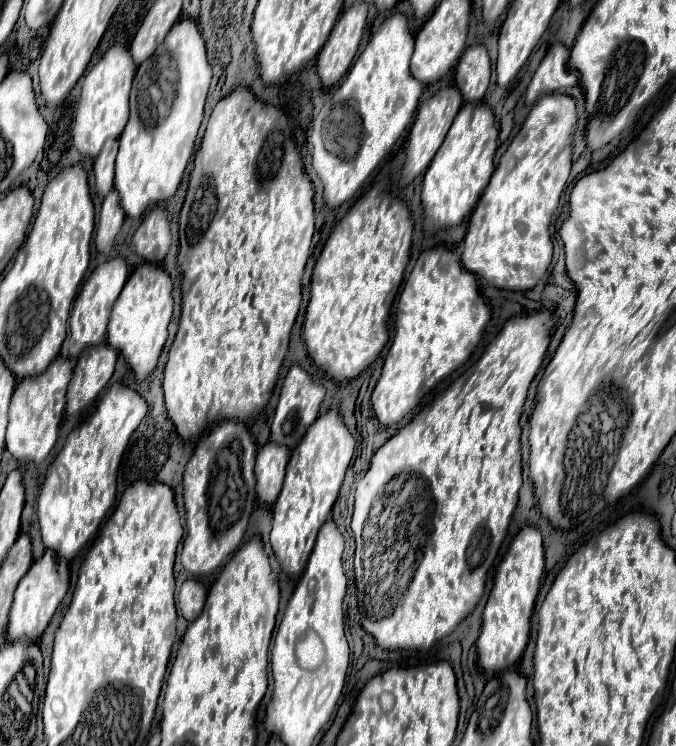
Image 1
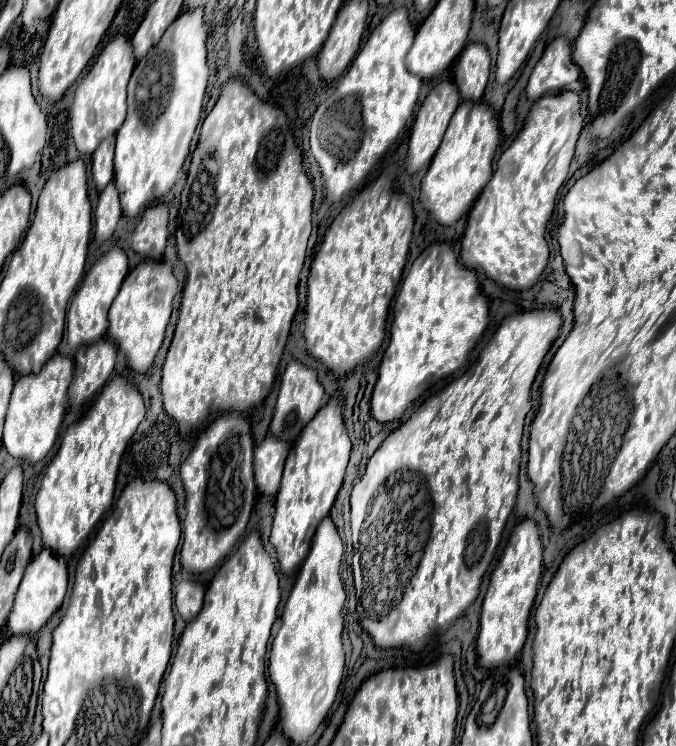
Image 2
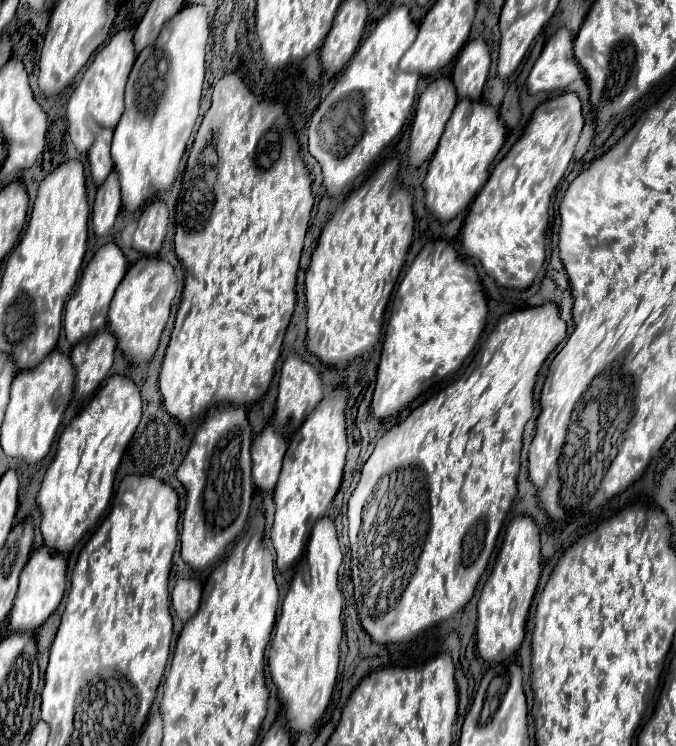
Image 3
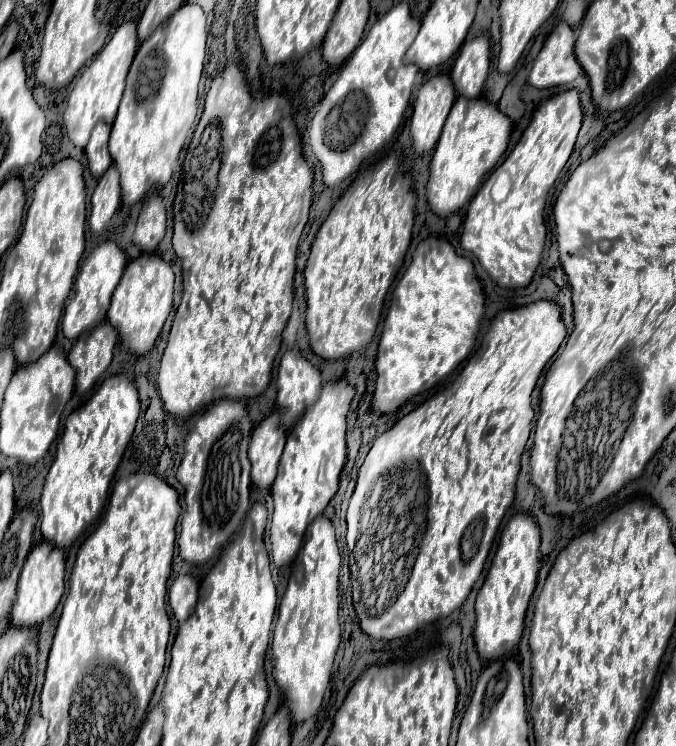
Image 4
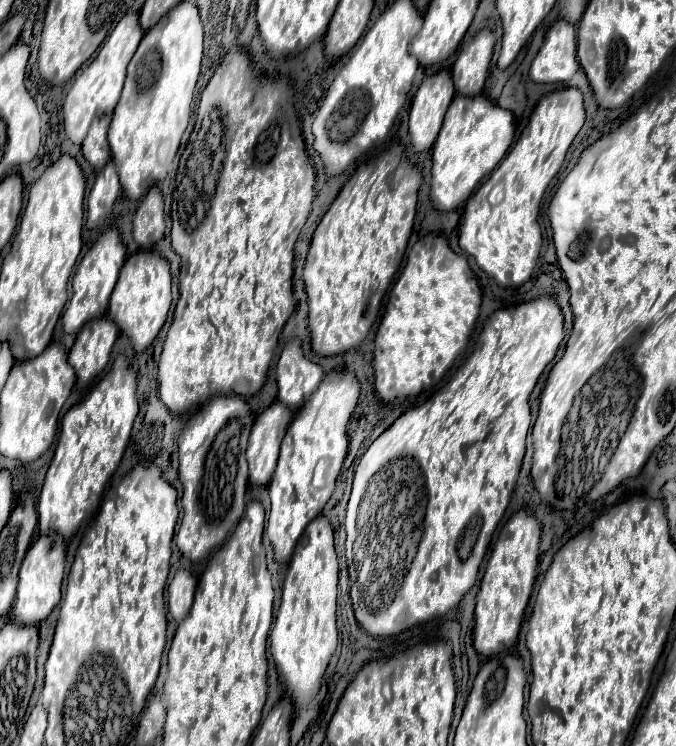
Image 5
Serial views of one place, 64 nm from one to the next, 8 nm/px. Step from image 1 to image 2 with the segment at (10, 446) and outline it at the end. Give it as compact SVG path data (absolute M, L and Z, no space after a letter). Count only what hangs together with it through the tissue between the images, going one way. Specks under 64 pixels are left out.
M56 354L52 356L52 360L48 360L48 364L44 364L44 368L38 374L20 376L16 380L2 438L2 444L8 450L8 454L36 464L52 450L68 406L68 386L72 382L72 368L72 358Z

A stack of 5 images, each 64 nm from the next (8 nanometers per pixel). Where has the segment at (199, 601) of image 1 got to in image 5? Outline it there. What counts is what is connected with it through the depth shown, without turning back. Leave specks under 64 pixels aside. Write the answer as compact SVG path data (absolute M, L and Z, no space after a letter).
M178 570L172 582L168 584L168 612L176 622L180 622L192 606L196 578L190 570Z

